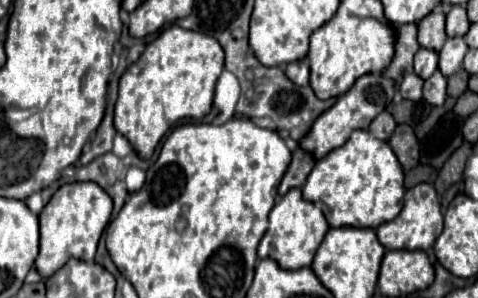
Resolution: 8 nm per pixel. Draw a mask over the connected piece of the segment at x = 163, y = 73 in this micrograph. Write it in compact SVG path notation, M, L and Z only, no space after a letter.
M168 26L120 78L114 110L116 130L130 140L142 158L150 158L162 136L182 118L202 118L212 110L214 86L224 70L224 50L214 36Z

